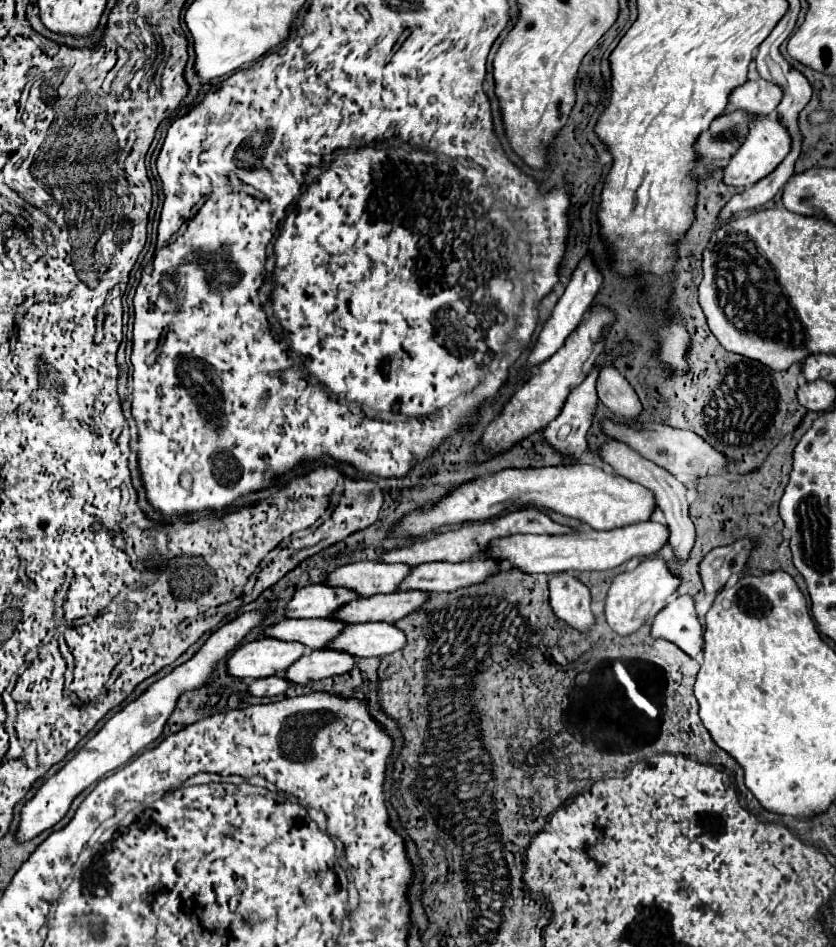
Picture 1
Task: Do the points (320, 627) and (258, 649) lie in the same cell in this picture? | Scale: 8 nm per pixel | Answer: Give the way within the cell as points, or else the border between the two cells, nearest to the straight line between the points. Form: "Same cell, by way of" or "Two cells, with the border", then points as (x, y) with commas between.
Two cells, with the border (263, 637), (281, 639), (285, 642), (300, 642), (301, 644), (304, 644), (306, 646), (307, 652)

